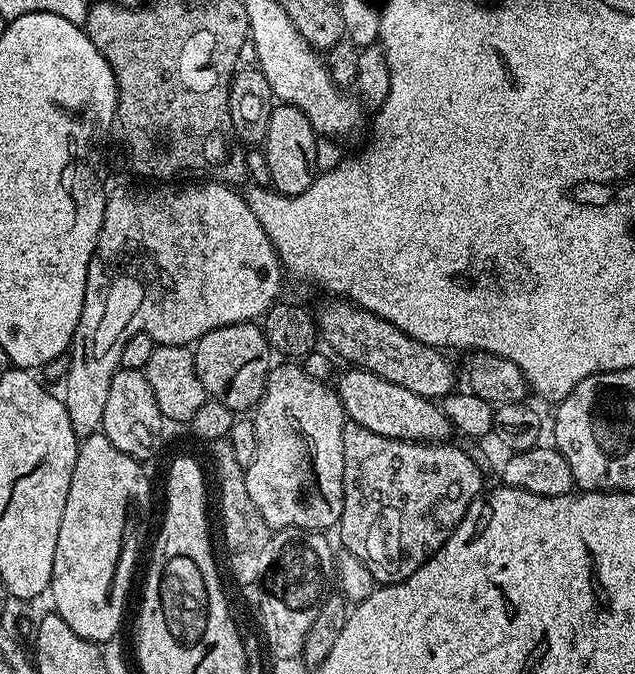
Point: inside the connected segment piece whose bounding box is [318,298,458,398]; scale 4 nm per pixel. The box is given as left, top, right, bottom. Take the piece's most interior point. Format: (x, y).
(368, 341)

